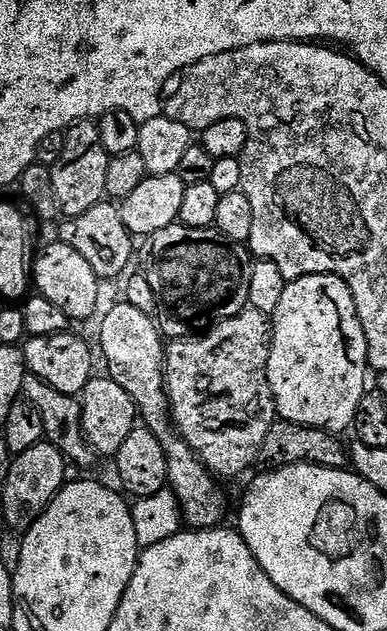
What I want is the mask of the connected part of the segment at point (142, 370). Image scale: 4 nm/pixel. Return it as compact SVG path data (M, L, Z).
M126 303L115 305L107 314L102 314L103 322L99 325L99 345L103 348L103 361L107 364L106 372L133 399L138 416L142 424L157 435L161 447L165 447L165 455L169 463L167 472L167 483L175 498L179 501L179 512L184 522L188 521L191 529L213 529L224 524L223 512L226 511L227 505L223 502L223 493L219 490L220 482L213 476L211 470L206 469L202 461L195 452L188 447L183 438L173 428L173 422L169 416L171 404L167 401L167 375L165 372L165 338L157 324L156 318L145 311L137 311L137 307Z

